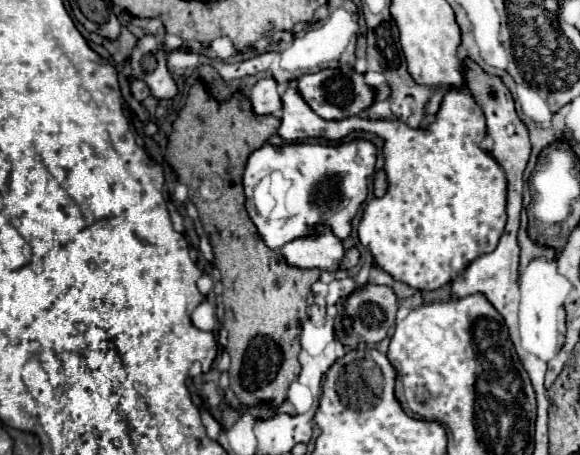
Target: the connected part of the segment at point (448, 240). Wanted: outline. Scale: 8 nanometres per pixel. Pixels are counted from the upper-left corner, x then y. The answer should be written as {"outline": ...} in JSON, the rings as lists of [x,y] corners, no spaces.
{"outline":[[[292,84],[286,88],[286,92],[282,96],[282,112],[284,112],[284,116],[282,116],[282,124],[278,128],[278,136],[282,140],[286,140],[286,142],[294,142],[298,138],[324,138],[324,140],[340,142],[342,138],[346,138],[354,130],[372,132],[372,134],[376,134],[376,136],[380,136],[384,140],[384,148],[382,148],[382,154],[384,154],[384,170],[386,170],[386,176],[388,176],[388,184],[390,186],[388,186],[386,196],[372,198],[368,202],[368,206],[364,208],[364,214],[362,214],[362,220],[360,220],[360,228],[358,228],[358,236],[360,236],[360,242],[372,252],[374,262],[384,272],[388,272],[394,280],[404,282],[404,284],[408,284],[414,290],[436,290],[436,288],[448,284],[452,280],[452,274],[454,272],[464,270],[470,262],[474,262],[482,254],[492,252],[498,246],[498,240],[500,240],[500,236],[504,232],[504,226],[506,226],[506,174],[504,174],[502,166],[494,160],[494,156],[488,156],[488,152],[480,148],[480,142],[486,138],[486,122],[482,120],[482,110],[478,108],[478,104],[474,100],[470,100],[470,96],[466,96],[466,92],[448,92],[446,94],[446,100],[442,104],[442,110],[440,110],[440,114],[436,118],[436,122],[432,122],[432,126],[428,126],[426,130],[424,128],[410,128],[408,124],[404,124],[400,120],[366,120],[366,118],[360,118],[360,116],[344,118],[344,122],[328,122],[328,120],[322,120],[320,116],[316,116],[310,110],[310,106],[302,100],[302,96],[298,96],[298,92],[294,92],[294,86]]]}

